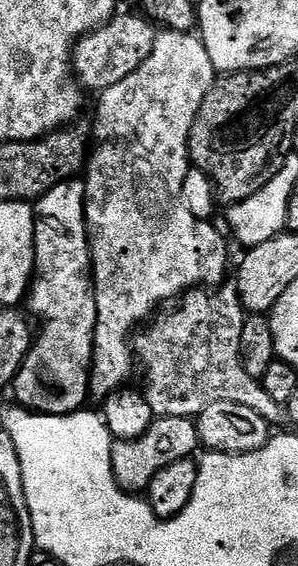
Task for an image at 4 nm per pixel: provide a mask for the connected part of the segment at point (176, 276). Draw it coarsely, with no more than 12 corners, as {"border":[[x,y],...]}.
{"border":[[160,31],[99,94],[82,177],[93,398],[157,310],[225,280],[180,198],[217,76]]}

